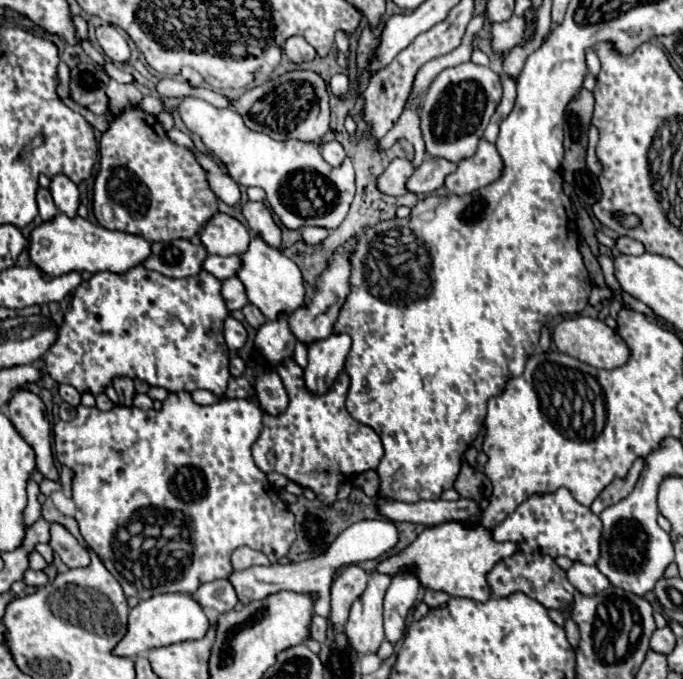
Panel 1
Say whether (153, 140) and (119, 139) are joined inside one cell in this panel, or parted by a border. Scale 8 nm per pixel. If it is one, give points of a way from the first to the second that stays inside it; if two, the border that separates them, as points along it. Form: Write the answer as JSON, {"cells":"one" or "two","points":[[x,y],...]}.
{"cells":"one","points":[[136,139]]}

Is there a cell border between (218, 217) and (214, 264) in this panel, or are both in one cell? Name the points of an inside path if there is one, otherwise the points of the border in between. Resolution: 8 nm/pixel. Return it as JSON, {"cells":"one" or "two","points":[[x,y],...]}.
{"cells":"two","points":[[207,254],[216,254],[223,256],[240,256]]}

